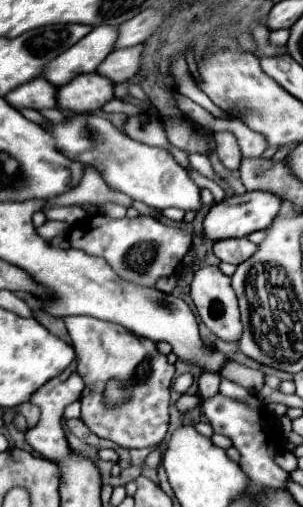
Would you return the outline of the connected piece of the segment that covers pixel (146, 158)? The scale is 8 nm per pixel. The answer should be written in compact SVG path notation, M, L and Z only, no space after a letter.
M98 113L70 115L66 123L52 123L48 127L48 133L54 135L56 147L60 147L64 155L84 165L94 165L110 187L126 193L132 199L144 201L154 209L178 207L196 213L204 207L200 199L200 187L188 177L188 173L174 161L174 157L166 149L150 147L130 139Z

